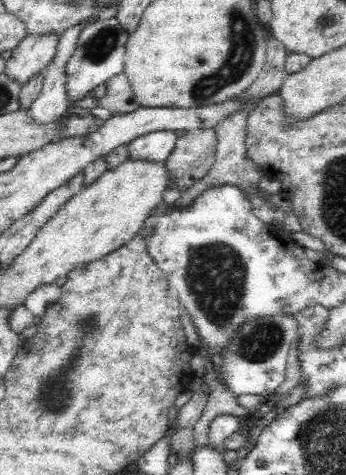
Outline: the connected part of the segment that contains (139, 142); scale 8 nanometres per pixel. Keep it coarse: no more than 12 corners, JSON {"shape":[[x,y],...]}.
{"shape":[[158,130],[130,142],[130,158],[168,160],[180,132]]}

